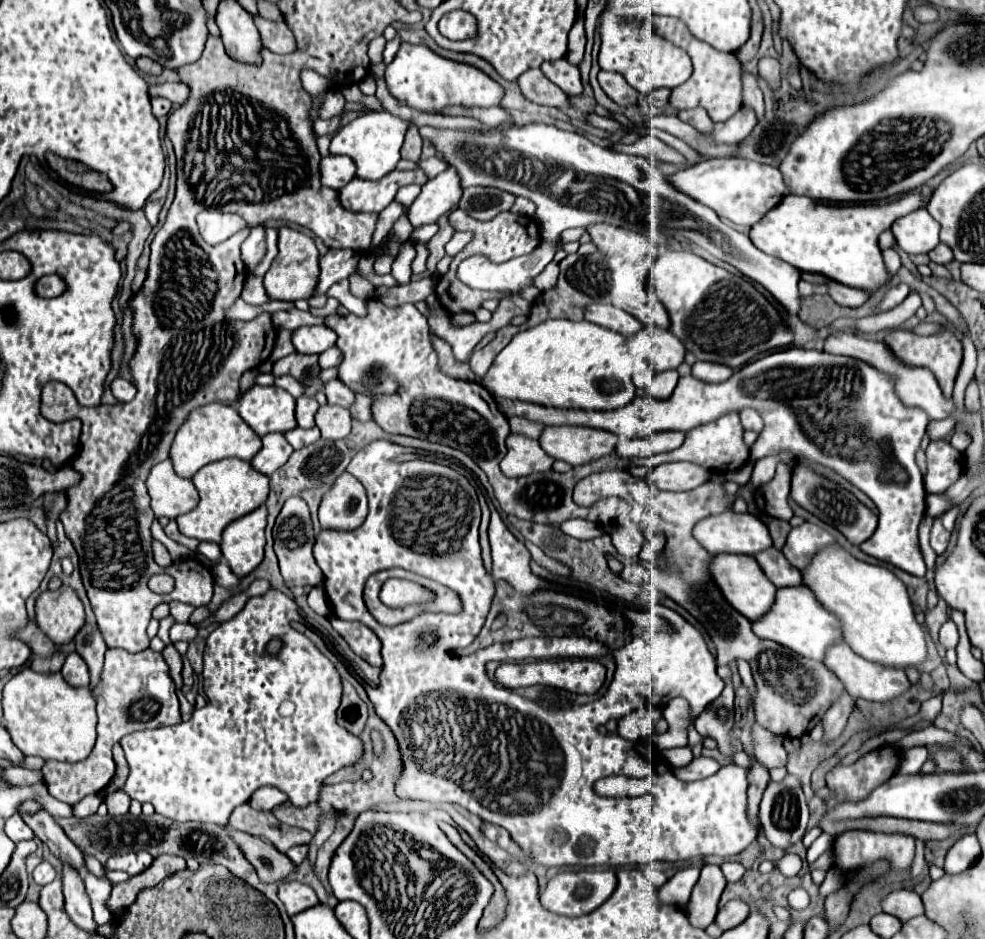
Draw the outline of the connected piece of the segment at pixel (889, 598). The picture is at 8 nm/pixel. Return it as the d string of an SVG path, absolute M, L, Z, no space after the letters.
M834 543L822 547L802 569L802 585L814 593L826 611L840 619L842 639L860 657L902 669L916 667L926 659L924 633L914 617L908 591L890 569L858 561Z

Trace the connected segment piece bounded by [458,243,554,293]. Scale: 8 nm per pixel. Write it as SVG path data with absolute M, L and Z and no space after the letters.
M540 243L532 253L524 257L514 257L506 263L492 263L486 257L470 257L460 263L458 279L472 289L496 291L496 293L520 293L522 289L532 285L534 277L552 261L552 257L554 257L554 247L550 247L548 243Z

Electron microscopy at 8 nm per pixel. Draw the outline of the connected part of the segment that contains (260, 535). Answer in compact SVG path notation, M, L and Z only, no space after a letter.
M260 505L250 515L232 521L230 527L226 527L222 533L222 555L238 577L252 573L264 559L266 515L266 505Z

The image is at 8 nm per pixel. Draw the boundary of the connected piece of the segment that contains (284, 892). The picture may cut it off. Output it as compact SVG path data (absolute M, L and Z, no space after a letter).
M280 881L278 899L284 903L290 917L320 903L316 893L312 891L312 887L304 885L300 881Z

